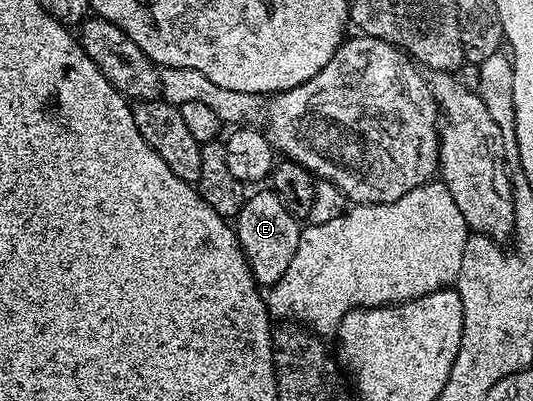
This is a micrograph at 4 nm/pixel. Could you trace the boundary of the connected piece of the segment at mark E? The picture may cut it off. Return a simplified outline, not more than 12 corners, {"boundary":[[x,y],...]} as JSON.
{"boundary":[[271,189],[245,198],[234,230],[261,288],[298,249],[301,224]]}

